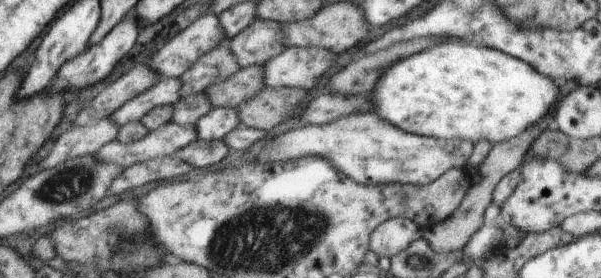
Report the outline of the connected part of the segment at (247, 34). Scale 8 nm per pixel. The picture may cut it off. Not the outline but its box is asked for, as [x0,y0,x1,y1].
[226,19,287,68]

